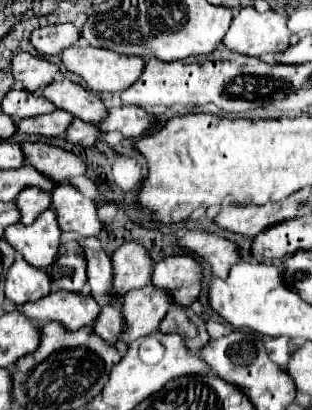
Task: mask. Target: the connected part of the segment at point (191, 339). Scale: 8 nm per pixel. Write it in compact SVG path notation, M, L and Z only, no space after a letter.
M171 306L167 316L159 324L159 332L179 334L185 340L185 346L189 348L189 352L193 352L193 354L197 354L209 342L205 322L191 308Z

